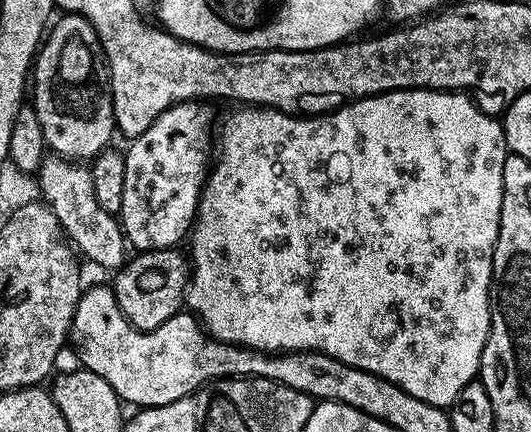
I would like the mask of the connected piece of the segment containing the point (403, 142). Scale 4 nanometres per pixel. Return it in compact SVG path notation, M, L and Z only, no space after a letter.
M398 89L394 93L381 93L375 97L351 101L349 105L341 105L338 109L333 109L331 113L323 113L321 117L282 113L279 109L269 107L234 107L231 109L234 110L222 121L222 130L219 133L217 130L216 156L213 158L206 183L202 187L202 198L198 200L198 215L194 219L192 232L188 237L188 246L190 245L188 260L192 268L190 284L186 286L185 308L202 322L202 328L213 340L228 345L243 345L245 349L256 349L259 353L305 353L307 351L323 353L332 359L340 359L340 363L348 363L352 367L388 379L388 383L396 383L396 387L408 391L408 395L416 395L416 399L424 399L424 403L449 407L456 399L456 395L460 395L460 391L464 391L467 383L479 376L482 368L482 352L490 334L492 259L500 231L504 159L508 156L506 130L503 122L497 116L484 112L467 94L461 91L439 91L437 89Z

